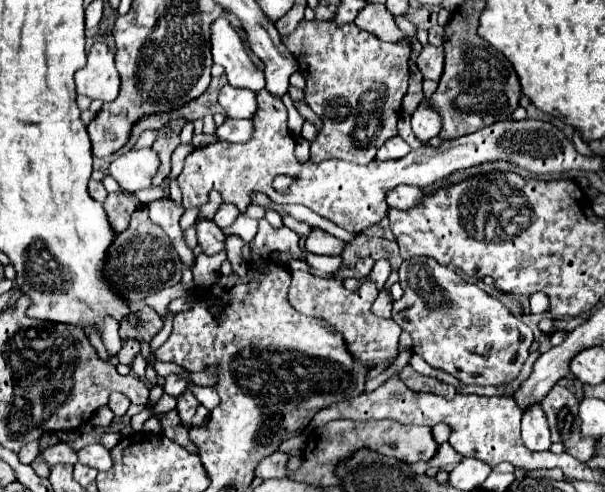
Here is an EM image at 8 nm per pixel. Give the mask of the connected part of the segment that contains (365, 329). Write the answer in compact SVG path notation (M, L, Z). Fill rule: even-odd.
M292 271L292 283L288 289L288 301L296 311L330 323L338 333L342 333L354 359L360 359L362 363L368 363L368 365L378 365L386 359L396 357L398 355L398 337L402 333L402 329L392 319L376 317L370 311L376 297L378 297L378 289L372 281L362 283L360 291L352 293L352 291L344 289L342 281L316 279L304 271ZM358 339L368 339L368 341L358 341Z

